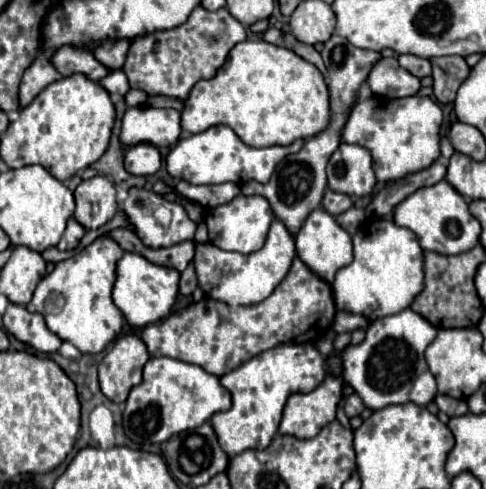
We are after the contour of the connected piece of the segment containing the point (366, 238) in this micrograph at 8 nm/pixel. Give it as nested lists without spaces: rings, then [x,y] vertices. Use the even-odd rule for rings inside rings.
[[[390,219],[368,221],[354,237],[354,261],[336,273],[332,283],[338,311],[364,315],[370,323],[408,309],[424,289],[424,249],[416,235]]]

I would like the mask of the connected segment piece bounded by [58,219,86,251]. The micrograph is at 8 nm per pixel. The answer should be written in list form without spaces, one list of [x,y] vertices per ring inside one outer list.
[[[70,219],[68,221],[68,227],[66,227],[66,231],[64,231],[64,235],[62,235],[60,243],[58,243],[58,249],[60,251],[70,251],[70,249],[78,247],[80,239],[84,237],[84,233],[86,233],[84,227],[76,219]]]

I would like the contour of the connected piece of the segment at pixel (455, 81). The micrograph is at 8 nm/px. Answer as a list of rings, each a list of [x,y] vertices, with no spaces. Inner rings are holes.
[[[450,55],[450,57],[432,57],[432,79],[434,79],[434,97],[438,103],[452,103],[456,97],[458,87],[470,75],[470,67],[464,57]]]

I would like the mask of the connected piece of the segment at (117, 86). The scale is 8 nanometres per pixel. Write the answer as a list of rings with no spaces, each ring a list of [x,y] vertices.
[[[120,69],[112,71],[108,77],[104,77],[104,81],[100,81],[100,85],[104,89],[108,89],[108,93],[120,93],[120,95],[126,95],[130,89],[128,79],[124,77],[124,73]]]

